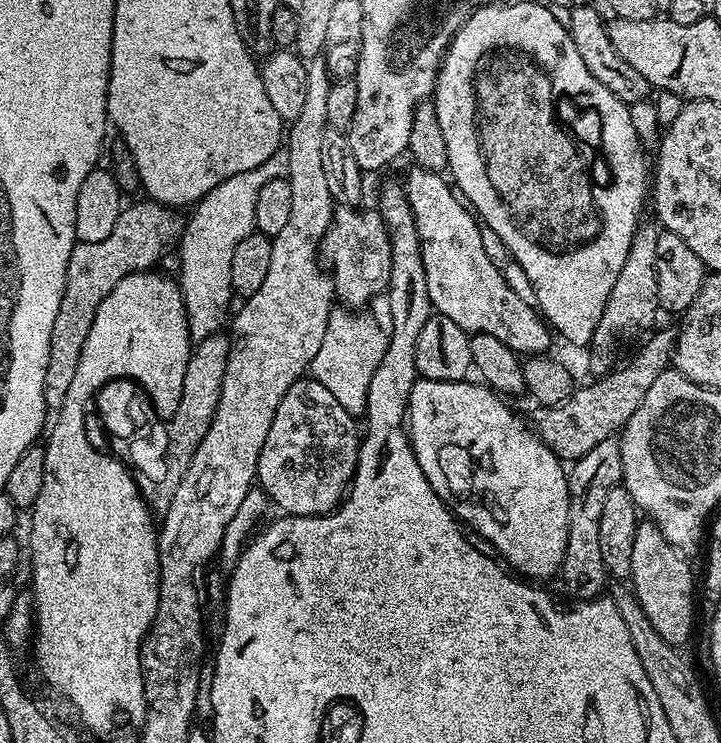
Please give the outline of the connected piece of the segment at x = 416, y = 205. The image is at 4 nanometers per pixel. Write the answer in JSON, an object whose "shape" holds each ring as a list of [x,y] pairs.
{"shape":[[[415,166],[409,169],[408,177],[403,177],[402,183],[418,230],[422,266],[426,266],[426,290],[430,290],[430,302],[433,309],[439,315],[458,322],[458,326],[462,326],[464,332],[494,334],[494,338],[506,342],[506,346],[510,346],[510,350],[514,350],[521,357],[527,358],[547,353],[552,340],[554,341],[549,325],[525,297],[514,294],[514,290],[510,290],[502,269],[490,262],[482,247],[481,225],[477,217],[466,207],[465,201],[457,195],[453,185],[441,173]]]}

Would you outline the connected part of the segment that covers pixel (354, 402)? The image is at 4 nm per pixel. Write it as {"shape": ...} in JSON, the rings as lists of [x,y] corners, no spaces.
{"shape":[[[333,307],[326,335],[322,337],[322,346],[318,354],[314,354],[310,365],[311,379],[326,386],[338,398],[339,405],[355,418],[365,415],[370,378],[374,378],[374,370],[378,370],[378,362],[382,362],[382,354],[386,354],[388,332],[381,321],[380,324],[374,317],[367,316],[364,310]]]}

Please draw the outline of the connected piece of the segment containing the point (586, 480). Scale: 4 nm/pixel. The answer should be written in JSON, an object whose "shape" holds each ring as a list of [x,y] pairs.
{"shape":[[[611,438],[599,442],[581,460],[575,461],[568,472],[568,529],[566,530],[566,554],[562,558],[559,579],[564,579],[564,588],[569,592],[567,595],[572,600],[594,600],[605,595],[609,587],[608,576],[610,569],[602,558],[602,530],[600,519],[602,518],[602,506],[606,506],[606,494],[617,487],[623,481],[622,458],[620,457],[619,439]]]}

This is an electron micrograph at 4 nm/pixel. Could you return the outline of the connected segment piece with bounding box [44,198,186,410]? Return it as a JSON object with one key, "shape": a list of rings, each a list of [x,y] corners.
{"shape":[[[144,198],[141,204],[121,207],[114,230],[102,238],[102,242],[76,243],[72,247],[70,262],[66,266],[66,286],[62,294],[62,306],[58,306],[58,318],[54,318],[54,330],[50,333],[50,359],[46,361],[46,382],[44,401],[49,410],[59,410],[66,402],[74,370],[78,368],[78,358],[82,356],[82,346],[90,326],[94,324],[94,314],[98,306],[122,282],[124,276],[132,272],[146,272],[168,247],[175,245],[184,233],[186,223],[183,215],[177,214],[165,204],[158,204],[151,198]]]}

